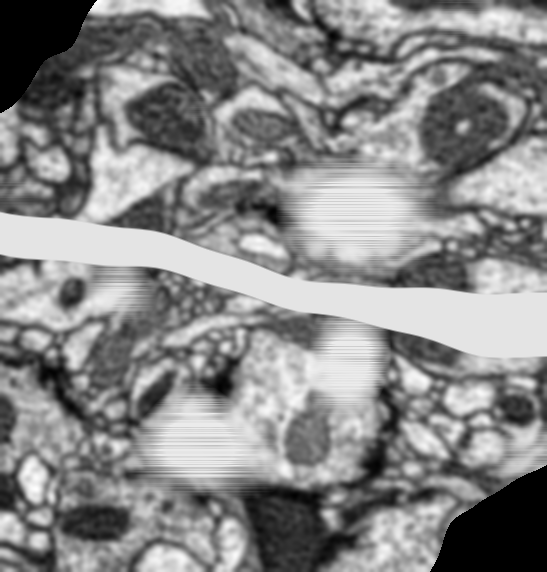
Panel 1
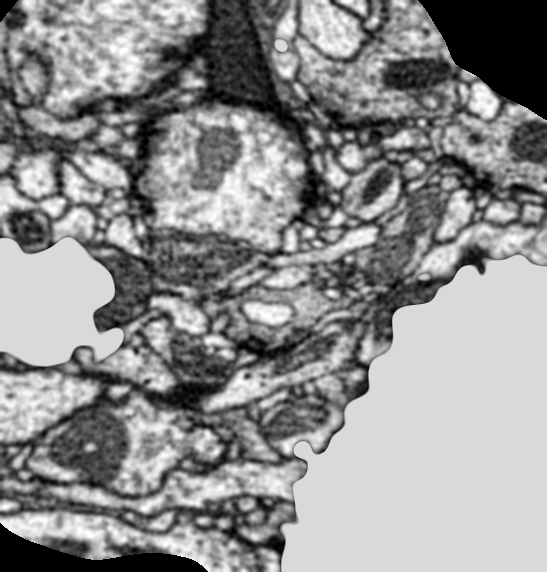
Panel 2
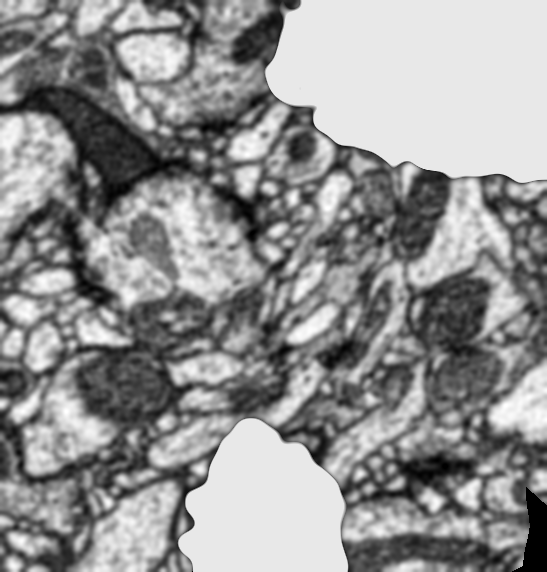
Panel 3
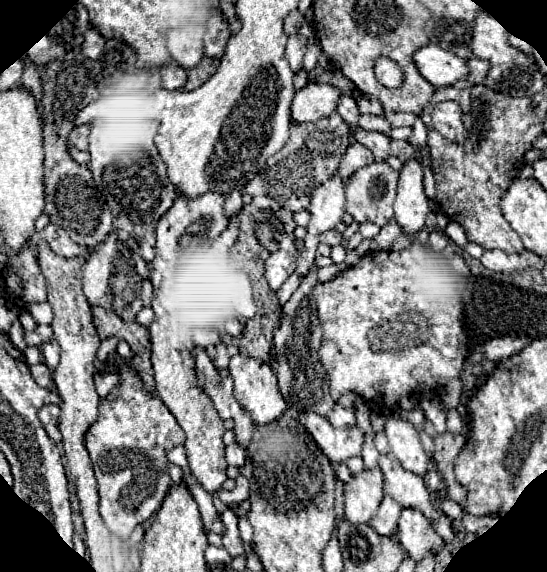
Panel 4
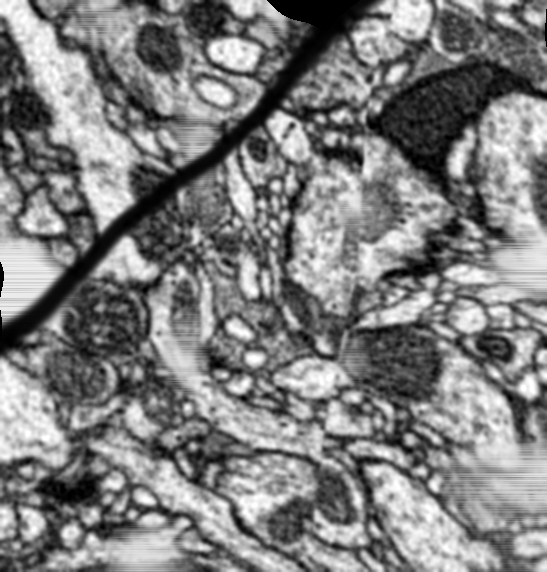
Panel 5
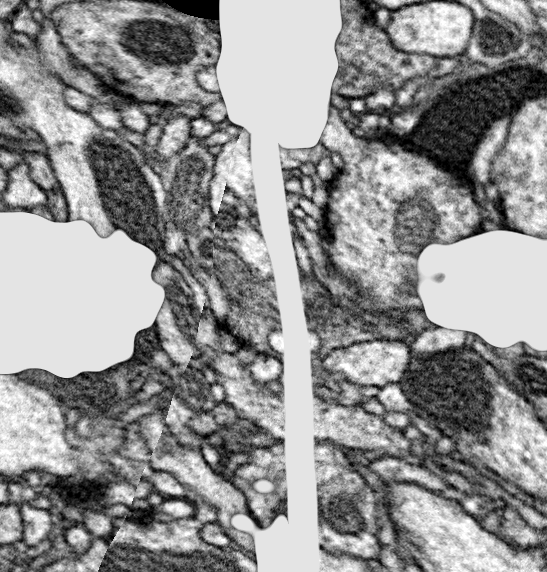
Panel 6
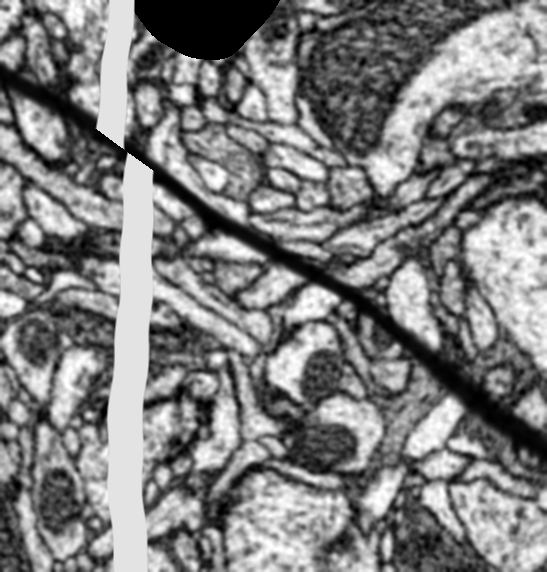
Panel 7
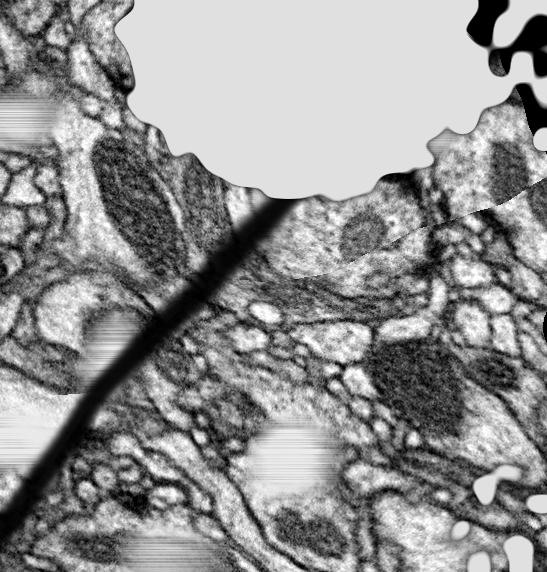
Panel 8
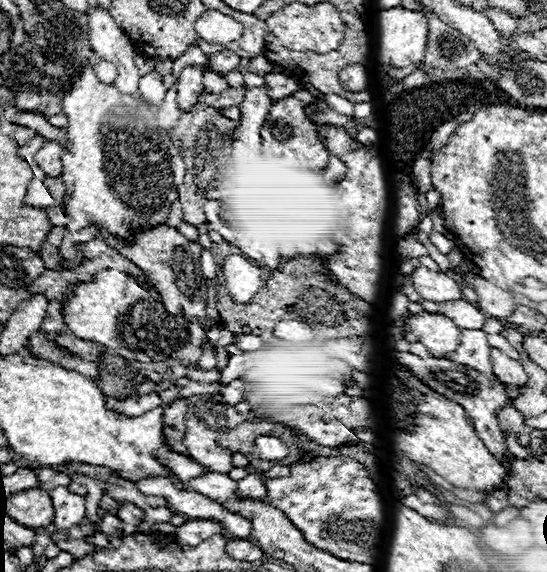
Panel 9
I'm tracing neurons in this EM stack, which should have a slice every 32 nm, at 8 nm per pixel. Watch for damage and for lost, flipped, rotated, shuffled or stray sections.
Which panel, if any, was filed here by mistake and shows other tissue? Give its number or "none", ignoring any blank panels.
7

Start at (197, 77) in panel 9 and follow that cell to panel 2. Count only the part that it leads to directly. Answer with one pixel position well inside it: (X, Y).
(457, 213)

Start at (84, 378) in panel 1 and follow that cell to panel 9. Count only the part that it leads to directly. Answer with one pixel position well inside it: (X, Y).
(214, 84)

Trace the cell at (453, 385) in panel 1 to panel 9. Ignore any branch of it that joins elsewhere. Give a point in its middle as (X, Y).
(439, 335)

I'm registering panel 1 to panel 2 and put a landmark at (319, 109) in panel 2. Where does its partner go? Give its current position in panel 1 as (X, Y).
(195, 490)

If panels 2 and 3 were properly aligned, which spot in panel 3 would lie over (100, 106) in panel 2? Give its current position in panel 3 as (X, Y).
(24, 228)

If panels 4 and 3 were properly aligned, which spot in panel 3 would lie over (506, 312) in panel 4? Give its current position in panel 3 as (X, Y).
(110, 146)

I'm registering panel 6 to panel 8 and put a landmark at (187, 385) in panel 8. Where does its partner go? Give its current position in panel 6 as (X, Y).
(204, 412)

